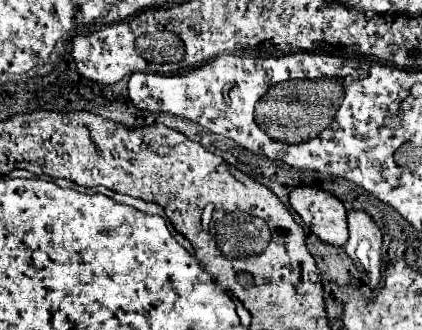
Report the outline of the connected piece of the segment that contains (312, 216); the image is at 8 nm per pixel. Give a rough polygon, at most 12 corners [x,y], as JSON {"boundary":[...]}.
{"boundary":[[316,186],[290,192],[290,204],[322,242],[348,238],[346,208]]}

